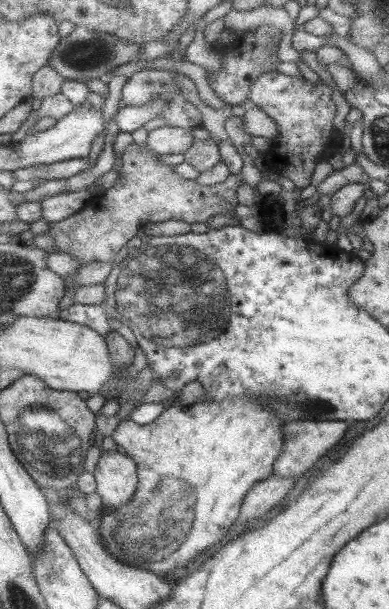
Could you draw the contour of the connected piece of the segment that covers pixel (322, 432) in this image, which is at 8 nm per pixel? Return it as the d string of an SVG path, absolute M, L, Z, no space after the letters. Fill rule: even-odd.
M309 419L286 422L282 427L284 437L284 447L278 459L274 461L274 476L284 478L301 477L314 464L332 450L337 443L344 437L344 433L351 425L347 420L334 421L310 421Z

